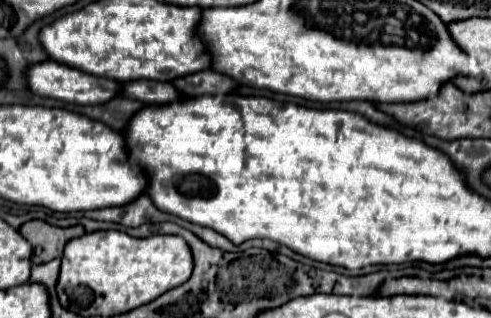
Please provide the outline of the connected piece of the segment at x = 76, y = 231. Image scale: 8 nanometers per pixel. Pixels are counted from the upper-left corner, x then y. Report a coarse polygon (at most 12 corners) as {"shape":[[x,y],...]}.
{"shape":[[30,220],[20,234],[32,244],[34,264],[60,258],[84,226],[58,228]]}

